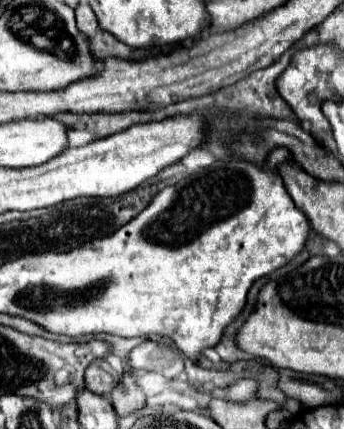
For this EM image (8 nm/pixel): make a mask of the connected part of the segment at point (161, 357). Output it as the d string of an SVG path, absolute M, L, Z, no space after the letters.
M146 341L132 349L128 365L132 369L146 369L146 371L160 371L168 379L176 379L184 371L182 359L174 353L174 349L160 345L156 341Z

